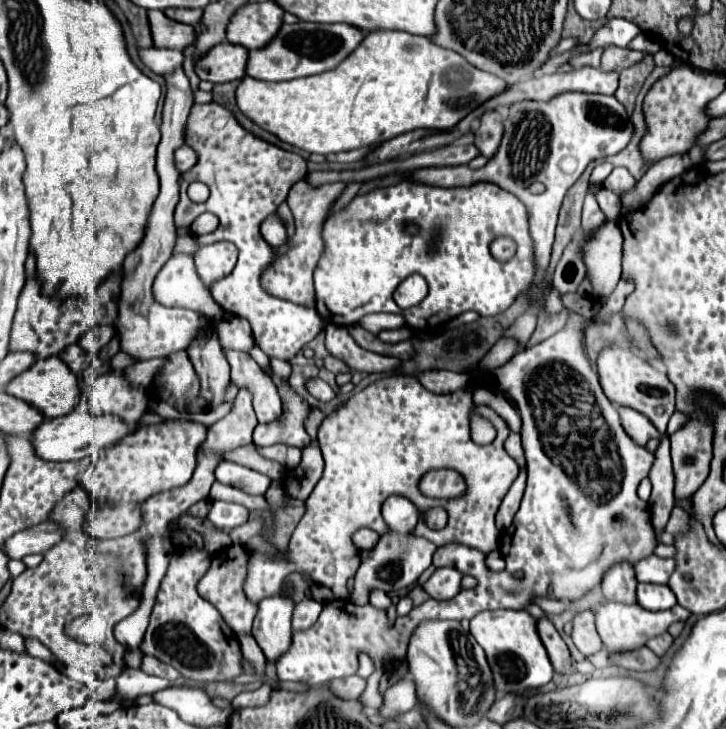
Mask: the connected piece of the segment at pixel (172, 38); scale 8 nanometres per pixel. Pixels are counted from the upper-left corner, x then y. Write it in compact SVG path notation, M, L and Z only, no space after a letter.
M148 11L152 39L158 49L184 51L194 43L194 27L170 21L162 11Z

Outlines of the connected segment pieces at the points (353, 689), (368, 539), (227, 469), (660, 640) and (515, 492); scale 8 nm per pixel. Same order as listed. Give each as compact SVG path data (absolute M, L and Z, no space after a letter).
M352 675L352 677L344 677L344 679L334 679L328 685L342 699L358 699L366 689L366 679Z
M358 529L354 535L352 535L352 543L358 547L358 549L372 549L378 541L378 533L372 531L372 529Z
M222 461L216 467L216 479L224 485L232 485L250 495L266 495L270 487L270 479L266 475L260 475L234 461Z
M662 633L662 635L658 635L658 637L652 637L648 643L646 643L646 647L650 647L658 657L660 655L664 655L666 651L668 651L668 647L672 645L672 635L670 633Z
M522 467L518 477L516 477L516 481L512 483L512 489L506 493L502 505L500 505L498 513L496 513L496 527L498 529L506 529L512 523L512 517L516 515L516 511L520 507L524 487L526 487L526 469Z

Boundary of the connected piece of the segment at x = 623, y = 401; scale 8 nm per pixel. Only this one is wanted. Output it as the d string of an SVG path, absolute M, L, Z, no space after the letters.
M608 343L602 347L602 351L598 353L596 369L598 369L600 385L606 393L606 397L614 405L632 407L632 409L644 413L660 433L666 431L668 419L676 409L676 403L674 403L676 387L672 385L672 381L668 379L666 373L654 369L646 359L636 357L628 347L622 347L620 343Z

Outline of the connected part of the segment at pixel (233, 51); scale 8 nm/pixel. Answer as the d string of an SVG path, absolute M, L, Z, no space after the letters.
M224 41L218 43L214 49L210 49L196 63L196 75L210 83L228 83L242 79L246 75L246 63L248 63L248 49Z

